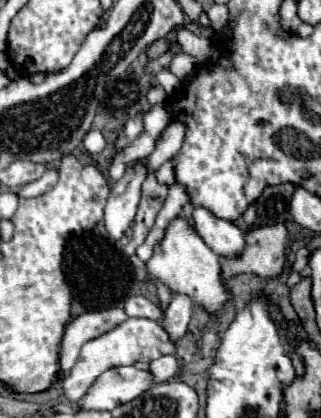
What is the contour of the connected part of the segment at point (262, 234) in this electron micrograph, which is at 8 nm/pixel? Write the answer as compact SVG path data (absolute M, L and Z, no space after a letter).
M284 223L250 229L246 233L246 249L238 259L220 259L222 275L256 273L260 277L278 277L286 263L286 245L290 243Z

